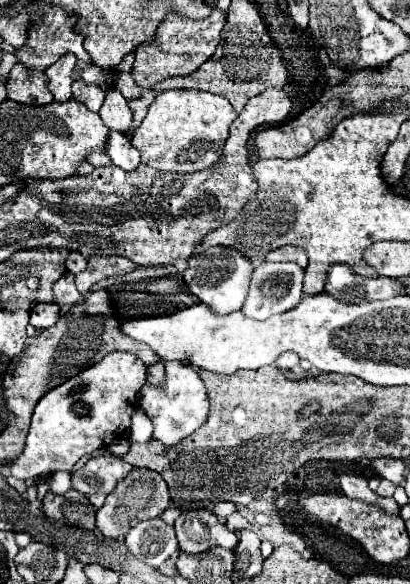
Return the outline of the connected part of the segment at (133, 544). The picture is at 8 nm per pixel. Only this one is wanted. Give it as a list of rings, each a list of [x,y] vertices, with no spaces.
[[[151,519],[131,529],[125,537],[125,545],[137,559],[149,563],[151,567],[159,567],[177,549],[177,539],[171,525],[161,519]]]

